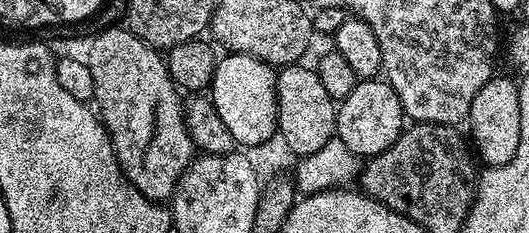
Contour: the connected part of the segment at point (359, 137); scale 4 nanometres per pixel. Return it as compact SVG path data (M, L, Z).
M361 79L337 105L337 131L335 136L347 143L347 151L357 157L368 159L387 151L395 139L399 139L401 130L406 128L407 118L399 103L399 95L384 79Z

